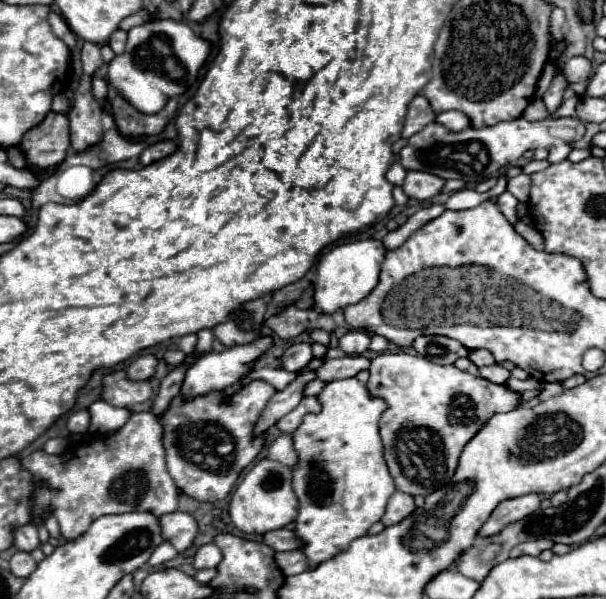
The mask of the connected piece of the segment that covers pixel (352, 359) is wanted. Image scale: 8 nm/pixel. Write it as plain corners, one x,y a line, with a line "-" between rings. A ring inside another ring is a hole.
344,355
340,359
326,357
322,367
318,369
318,379
324,379
324,381
348,379
348,377
356,377
358,371
368,367
370,367
370,361
362,355

